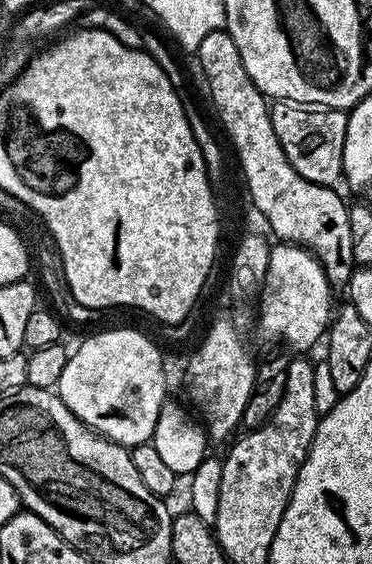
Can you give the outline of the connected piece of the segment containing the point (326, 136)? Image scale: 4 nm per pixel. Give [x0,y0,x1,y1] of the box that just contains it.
[270,100,348,187]

